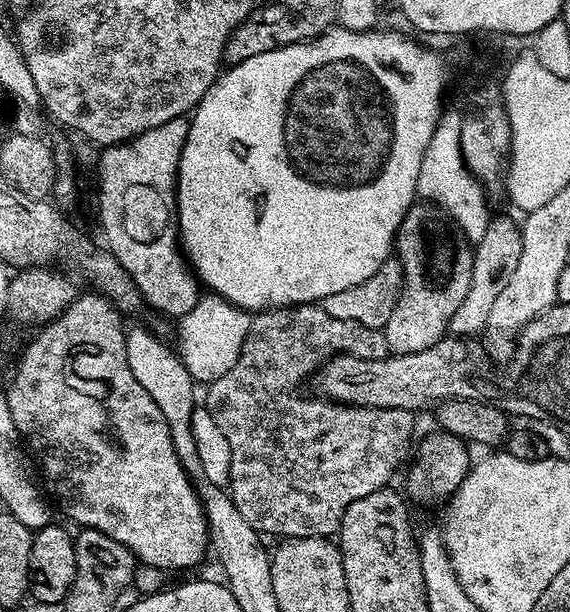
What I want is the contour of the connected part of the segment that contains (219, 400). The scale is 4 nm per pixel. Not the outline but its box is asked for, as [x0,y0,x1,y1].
[203,303,413,539]

